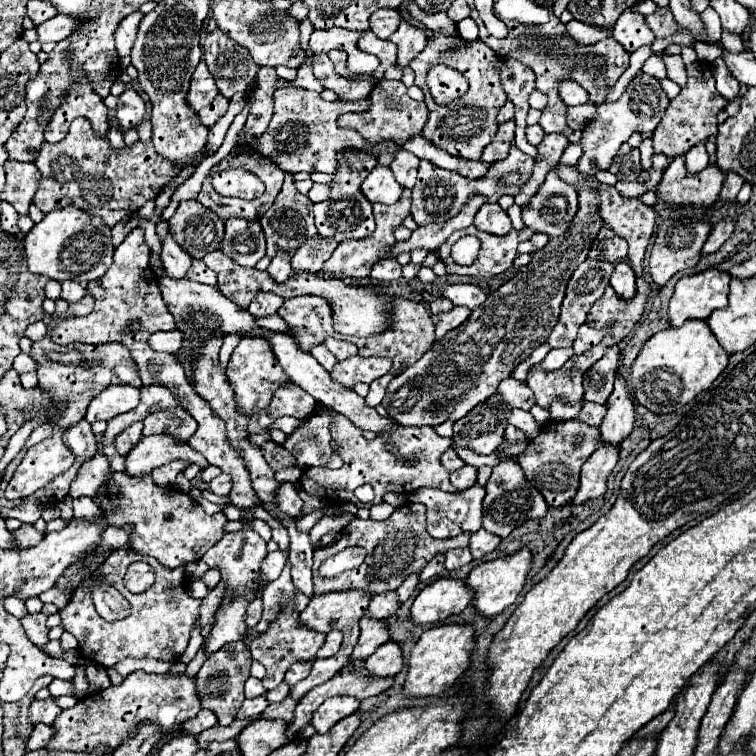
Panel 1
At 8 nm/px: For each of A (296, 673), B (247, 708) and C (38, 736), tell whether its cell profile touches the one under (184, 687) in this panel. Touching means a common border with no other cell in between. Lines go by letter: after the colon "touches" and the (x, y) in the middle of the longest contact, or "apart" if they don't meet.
A: apart
B: apart
C: touches (53, 736)

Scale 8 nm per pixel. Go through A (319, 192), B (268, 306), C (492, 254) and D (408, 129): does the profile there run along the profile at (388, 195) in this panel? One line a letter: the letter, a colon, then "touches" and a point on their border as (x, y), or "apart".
A: apart
B: apart
C: apart
D: apart

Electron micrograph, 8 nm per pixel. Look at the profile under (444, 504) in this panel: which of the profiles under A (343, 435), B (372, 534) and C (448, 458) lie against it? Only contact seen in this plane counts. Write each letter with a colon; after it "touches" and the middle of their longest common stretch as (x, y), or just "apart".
A: touches (433, 488)
B: touches (427, 529)
C: apart

